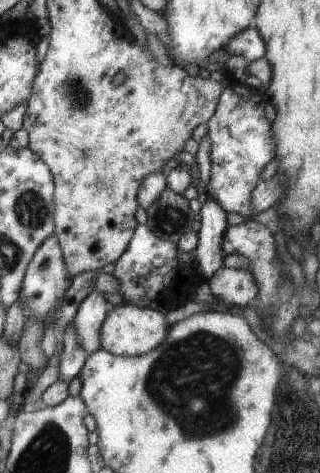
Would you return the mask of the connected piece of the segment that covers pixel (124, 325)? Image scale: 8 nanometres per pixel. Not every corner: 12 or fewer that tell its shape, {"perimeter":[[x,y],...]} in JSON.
{"perimeter":[[111,306],[100,348],[146,354],[164,340],[164,315],[147,306]]}

